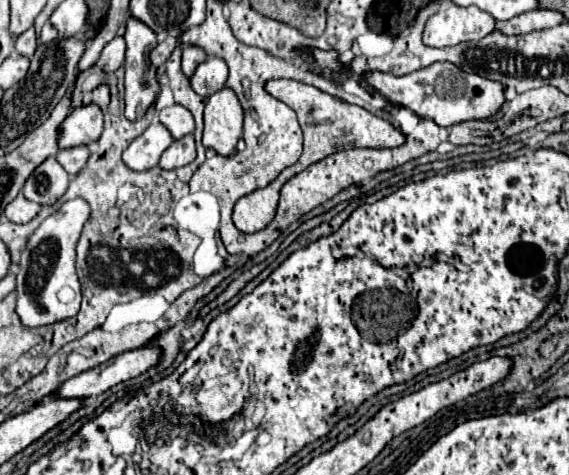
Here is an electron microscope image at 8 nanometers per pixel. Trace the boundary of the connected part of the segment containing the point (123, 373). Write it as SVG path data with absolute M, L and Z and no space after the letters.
M156 343L144 345L140 349L132 349L128 353L120 353L120 357L112 357L112 361L106 361L104 365L98 365L96 369L88 369L72 379L68 379L58 389L58 397L74 399L74 397L92 397L100 395L106 389L134 379L142 375L144 371L156 367L160 363L162 349Z

